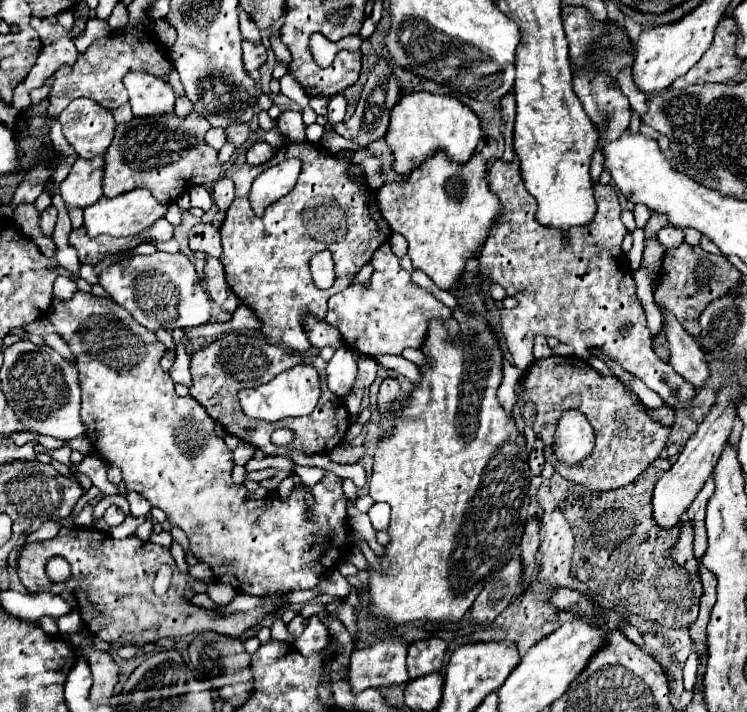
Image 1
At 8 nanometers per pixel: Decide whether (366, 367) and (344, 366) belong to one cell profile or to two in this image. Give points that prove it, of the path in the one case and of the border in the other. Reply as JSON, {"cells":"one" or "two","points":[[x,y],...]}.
{"cells":"two","points":[[341,397],[346,395],[355,384],[357,361],[355,361],[353,351]]}

